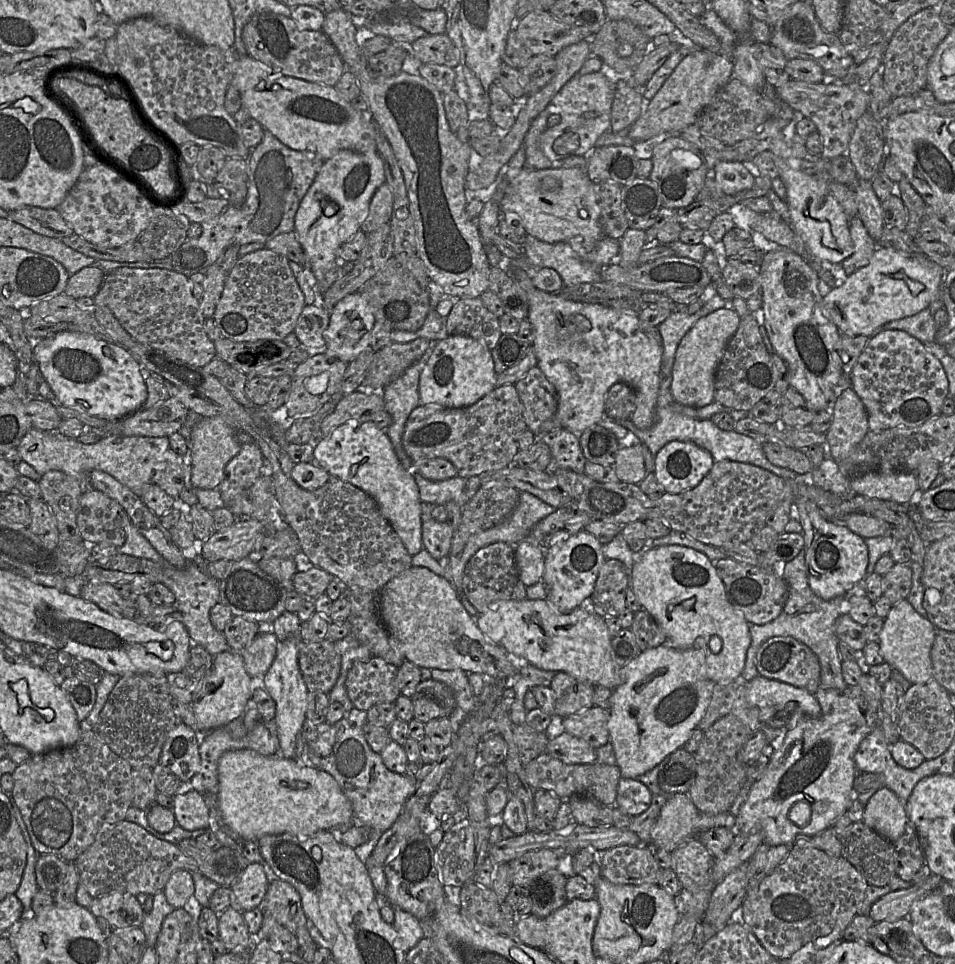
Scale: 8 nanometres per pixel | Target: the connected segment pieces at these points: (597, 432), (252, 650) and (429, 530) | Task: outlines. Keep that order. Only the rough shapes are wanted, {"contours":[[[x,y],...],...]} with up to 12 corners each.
{"contours":[[[599,424],[580,434],[587,461],[614,469],[620,443]],[[266,624],[240,653],[246,672],[263,678],[279,640]],[[422,521],[422,542],[436,560],[445,558],[453,530],[447,522]]]}

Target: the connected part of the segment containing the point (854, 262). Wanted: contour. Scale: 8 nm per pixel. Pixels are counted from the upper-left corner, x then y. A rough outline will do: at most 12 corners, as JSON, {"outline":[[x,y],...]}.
{"outline":[[859,215],[850,219],[854,251],[842,262],[849,276],[877,249]]}

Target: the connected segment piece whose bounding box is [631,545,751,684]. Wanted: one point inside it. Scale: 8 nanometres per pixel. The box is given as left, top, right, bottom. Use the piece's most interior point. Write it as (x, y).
(679, 587)

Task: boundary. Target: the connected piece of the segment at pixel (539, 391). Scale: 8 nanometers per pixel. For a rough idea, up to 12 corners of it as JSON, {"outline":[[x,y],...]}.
{"outline":[[539,367],[514,386],[530,431],[562,429],[557,391]]}

